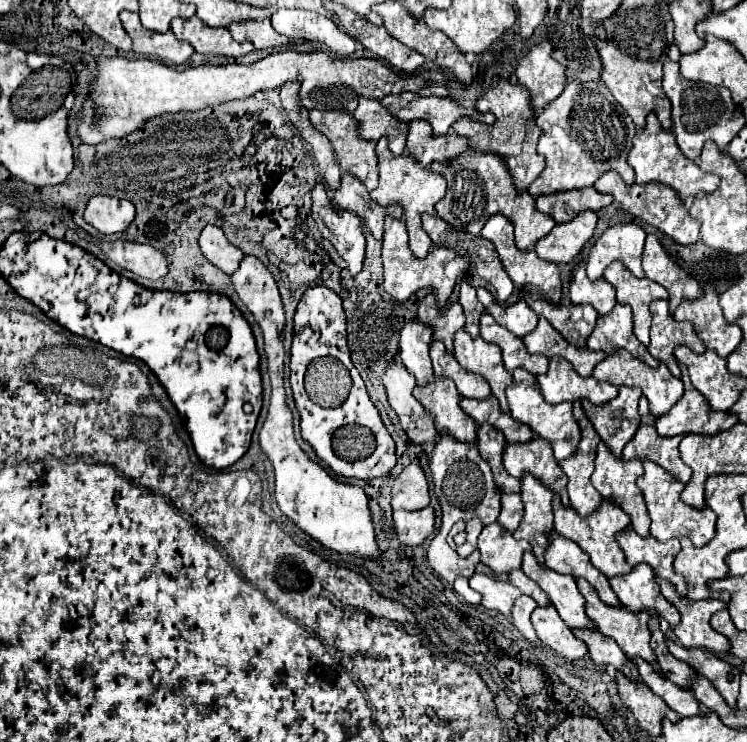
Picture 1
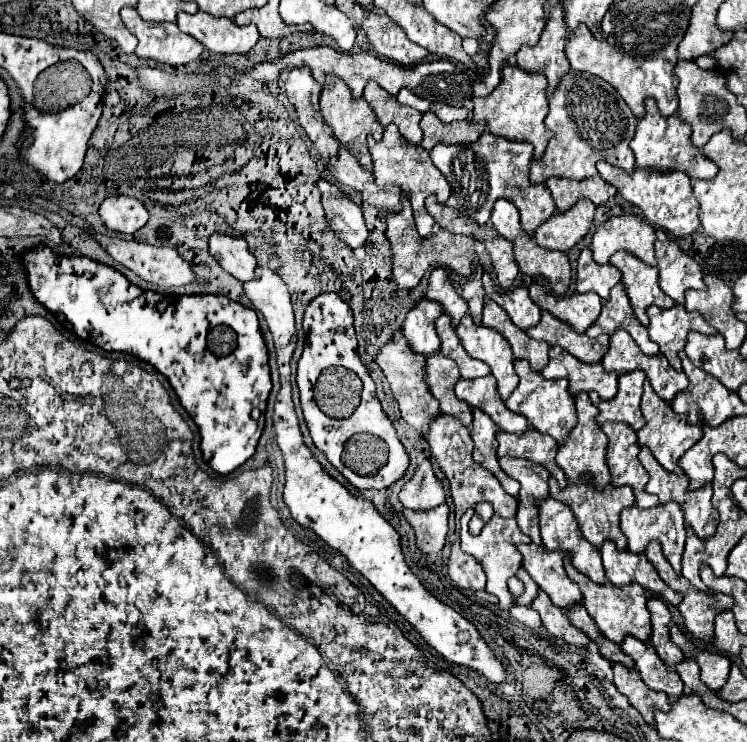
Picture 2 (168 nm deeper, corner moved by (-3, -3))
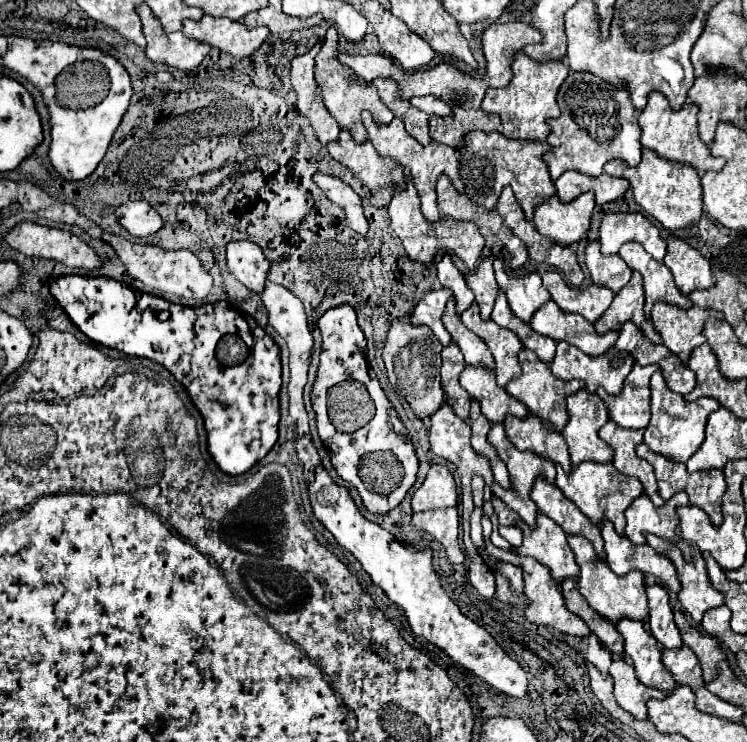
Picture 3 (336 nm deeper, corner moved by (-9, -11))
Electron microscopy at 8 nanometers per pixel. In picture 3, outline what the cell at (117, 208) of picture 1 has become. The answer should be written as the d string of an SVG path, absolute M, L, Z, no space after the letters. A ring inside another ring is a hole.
M125 202L115 214L121 228L125 228L135 238L151 236L163 226L161 216L147 202Z

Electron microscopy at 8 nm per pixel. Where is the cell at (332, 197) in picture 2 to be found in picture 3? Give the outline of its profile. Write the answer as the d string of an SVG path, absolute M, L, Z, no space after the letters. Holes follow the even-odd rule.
M317 172L313 176L313 182L327 194L327 198L331 202L335 202L337 206L343 208L343 214L345 214L345 222L349 228L353 228L359 236L367 236L367 228L369 228L369 222L367 218L363 216L363 208L361 208L361 198L359 194L355 194L351 190L349 184L341 182L339 178L335 176L327 176L327 174L321 174Z

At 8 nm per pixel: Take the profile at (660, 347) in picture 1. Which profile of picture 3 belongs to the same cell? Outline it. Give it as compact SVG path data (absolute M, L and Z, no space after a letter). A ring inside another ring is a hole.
M657 302L651 312L655 332L663 338L663 344L683 360L683 364L687 364L691 350L705 342L703 326L709 318L723 318L723 314L697 306L681 310L665 302Z

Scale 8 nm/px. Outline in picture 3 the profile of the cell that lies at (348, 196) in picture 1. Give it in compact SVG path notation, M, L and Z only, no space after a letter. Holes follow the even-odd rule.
M345 130L339 134L337 142L327 144L327 150L337 162L347 166L353 176L359 178L369 190L379 190L387 186L403 188L405 184L403 170L393 160L381 158L371 142L353 142L351 134Z

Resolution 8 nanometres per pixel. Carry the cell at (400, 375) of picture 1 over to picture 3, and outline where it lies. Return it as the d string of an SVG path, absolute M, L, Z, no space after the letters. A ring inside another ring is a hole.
M407 318L393 320L383 348L383 362L393 388L409 402L417 418L431 418L443 406L445 394L439 384L441 350L437 350L437 338L427 326L413 326Z

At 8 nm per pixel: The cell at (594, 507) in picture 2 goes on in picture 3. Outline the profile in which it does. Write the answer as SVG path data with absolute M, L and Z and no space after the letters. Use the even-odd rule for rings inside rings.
M583 462L577 468L571 470L571 474L565 474L557 466L557 488L563 490L563 494L589 518L593 524L601 526L605 520L613 522L615 532L619 536L625 536L625 508L631 506L635 498L643 494L643 486L637 478L621 476L613 464L595 464L595 462Z

